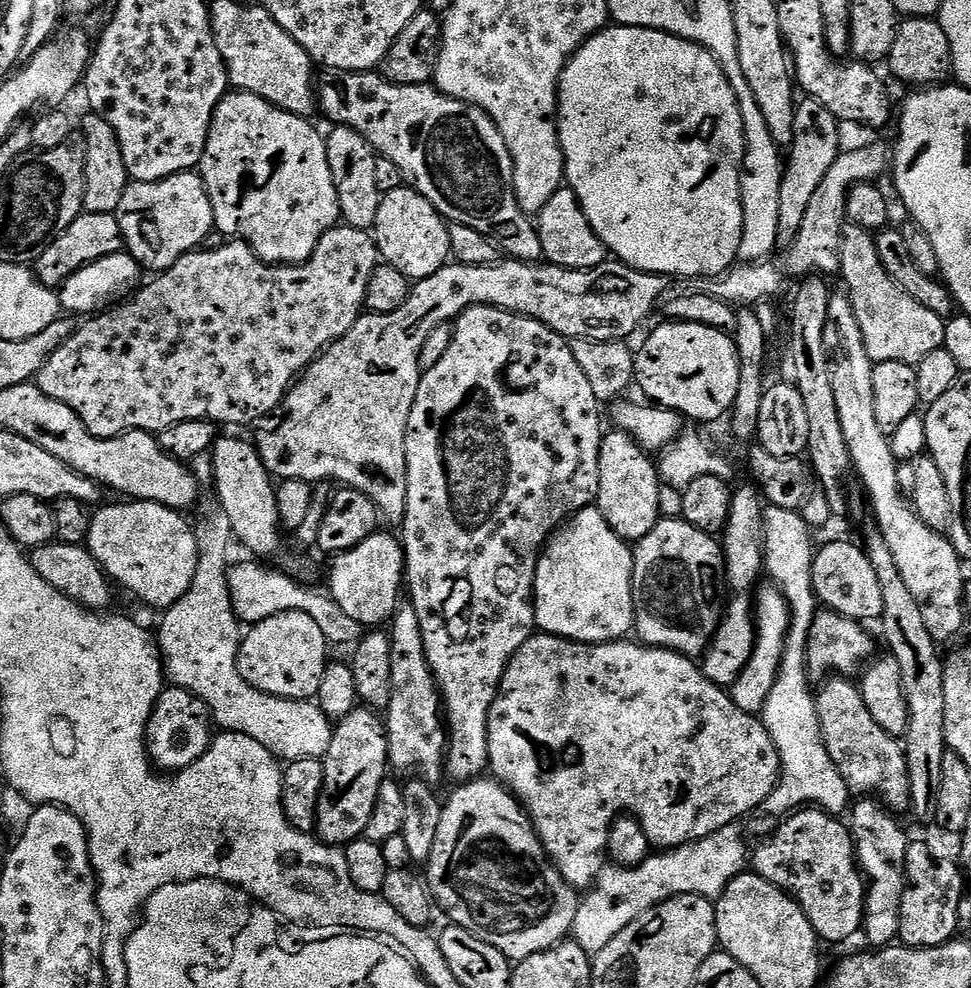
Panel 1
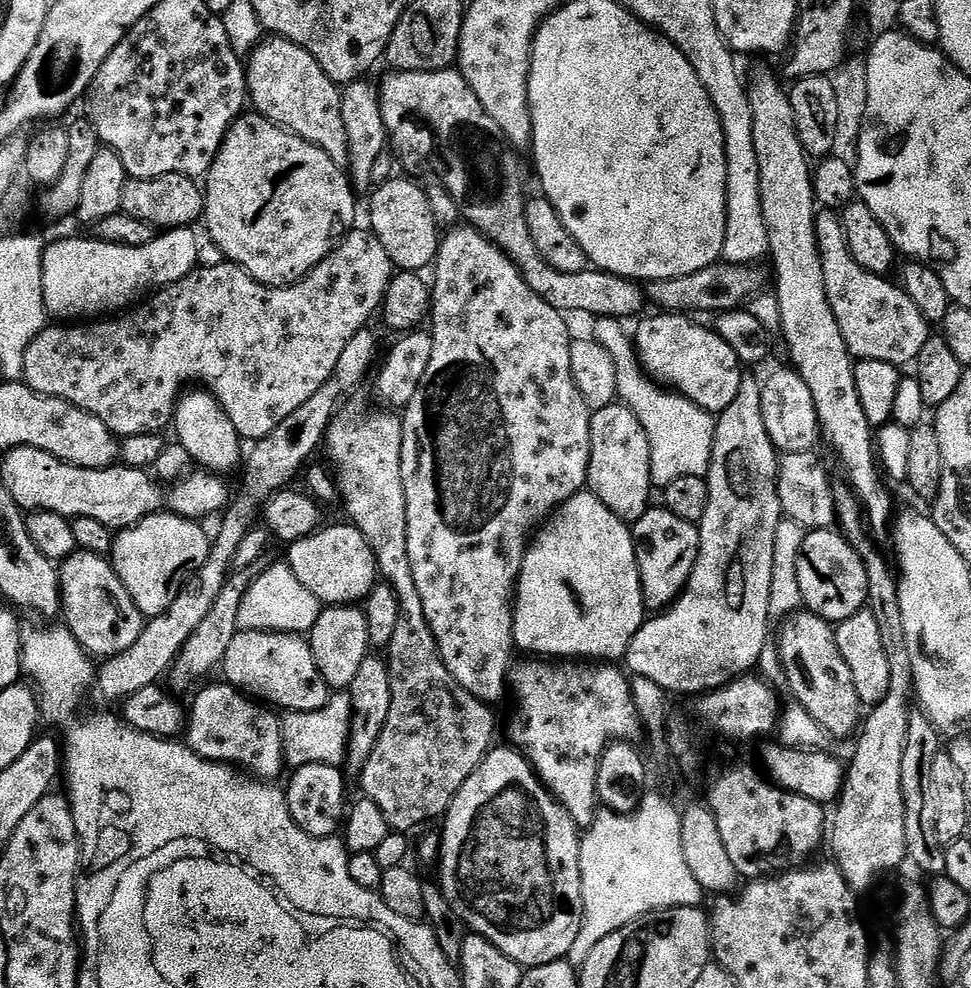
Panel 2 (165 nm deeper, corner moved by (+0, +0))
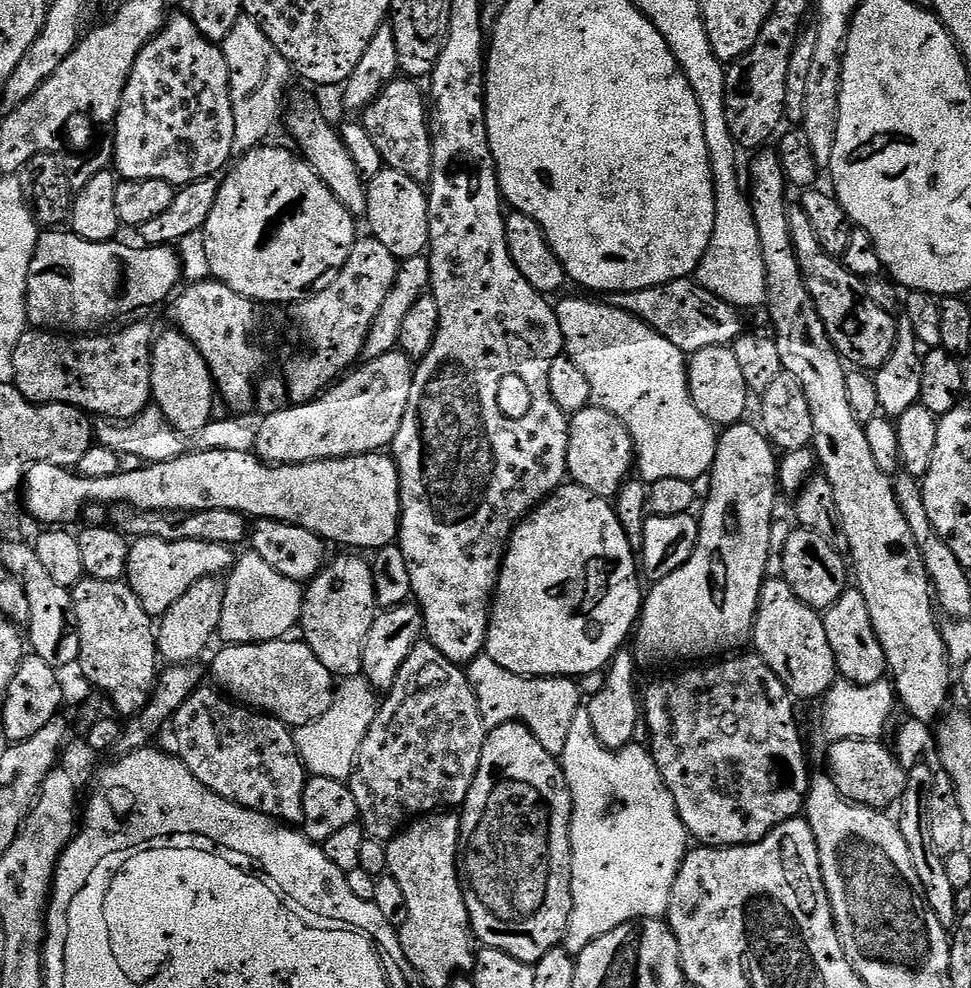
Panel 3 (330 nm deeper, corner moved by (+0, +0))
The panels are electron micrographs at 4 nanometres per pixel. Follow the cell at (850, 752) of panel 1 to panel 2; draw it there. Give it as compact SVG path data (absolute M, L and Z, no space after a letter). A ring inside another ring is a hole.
M793 612L779 625L780 661L784 667L786 688L793 692L795 703L803 706L833 738L848 736L862 724L862 705L858 690L854 690L854 677L842 654L838 654L838 642L833 625L813 612Z

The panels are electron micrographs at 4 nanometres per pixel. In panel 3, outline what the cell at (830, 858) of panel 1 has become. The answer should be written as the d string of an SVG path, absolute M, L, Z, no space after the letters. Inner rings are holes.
M755 654L739 656L724 658L719 662L709 663L707 666L689 667L692 668L689 672L680 672L677 676L670 677L669 680L660 680L657 684L650 685L645 692L643 689L642 692L642 720L646 725L646 732L648 728L649 738L652 739L650 751L674 798L674 806L682 818L684 829L688 831L693 841L717 848L737 848L743 844L756 844L762 838L769 836L782 822L797 819L805 811L810 783L808 760L804 757L804 740L800 737L800 728L796 725L796 712L792 709L792 703L794 703L792 693L780 681L778 674L770 670L770 666L761 656Z

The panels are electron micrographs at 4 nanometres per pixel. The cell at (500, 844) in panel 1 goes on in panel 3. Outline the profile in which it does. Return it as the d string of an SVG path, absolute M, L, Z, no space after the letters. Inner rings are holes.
M503 724L489 731L482 762L478 766L478 774L474 778L474 786L470 786L470 794L465 798L460 818L460 885L464 888L464 901L468 917L472 923L473 937L485 948L497 948L510 958L518 958L518 962L526 962L535 966L550 950L561 947L568 931L568 923L572 917L572 847L570 846L570 826L572 825L572 795L564 777L564 769L557 757L552 756L542 742L525 724Z

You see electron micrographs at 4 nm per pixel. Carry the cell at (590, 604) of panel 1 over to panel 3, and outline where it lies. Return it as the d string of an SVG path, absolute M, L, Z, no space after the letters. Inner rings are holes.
M565 483L556 489L544 503L533 508L527 517L517 524L512 531L512 538L508 541L508 550L504 553L504 564L500 567L500 580L496 584L496 595L492 601L492 619L488 622L488 642L486 654L498 666L510 670L519 676L567 676L569 678L581 678L591 672L607 669L616 653L629 643L637 621L641 614L641 605L645 600L645 593L640 592L641 573L638 571L638 556L634 553L634 545L628 541L626 530L622 522L616 517L616 509L605 497L595 496L590 490L586 490L581 484Z

